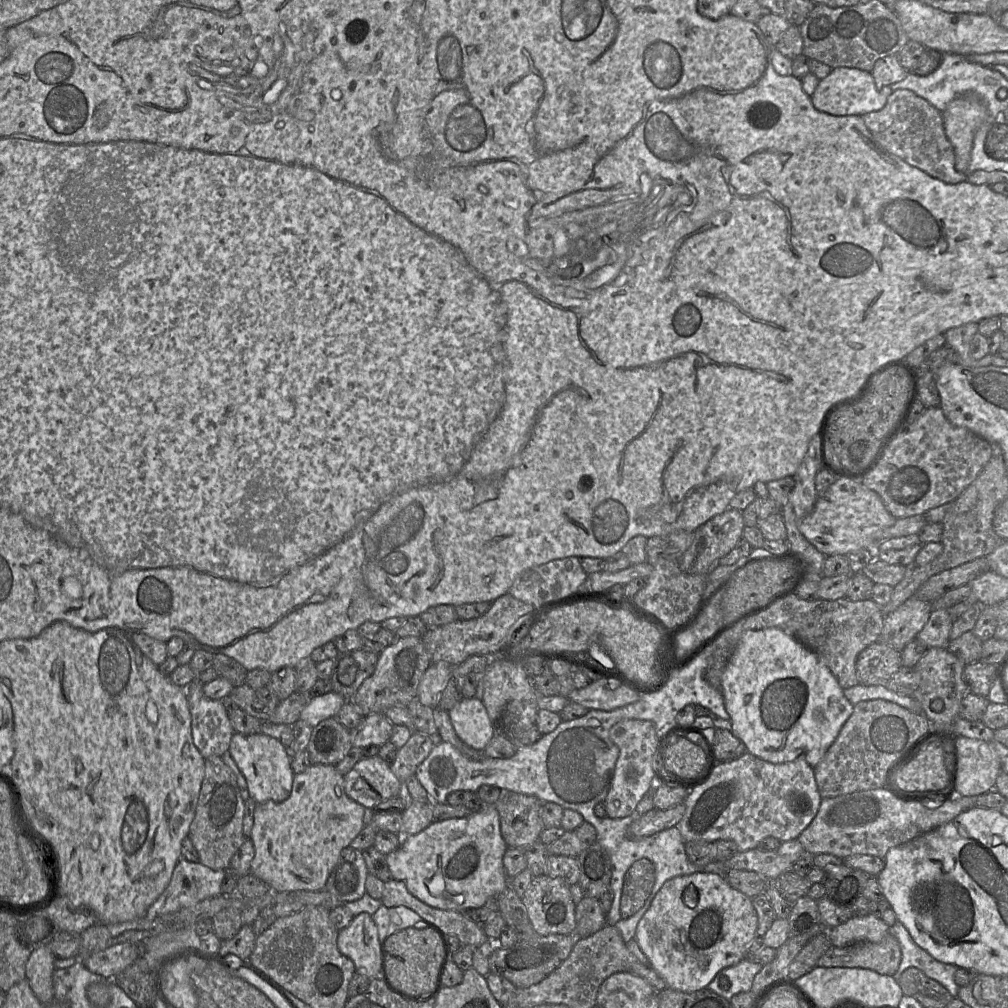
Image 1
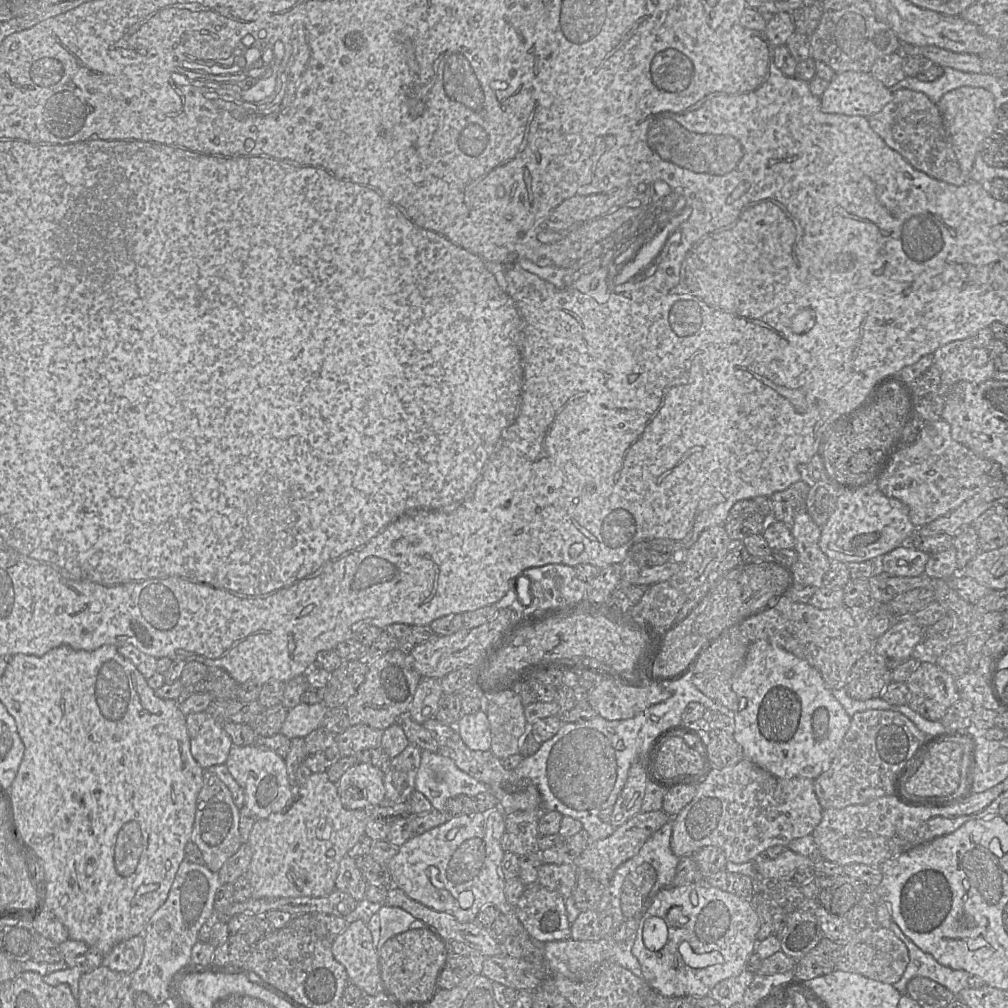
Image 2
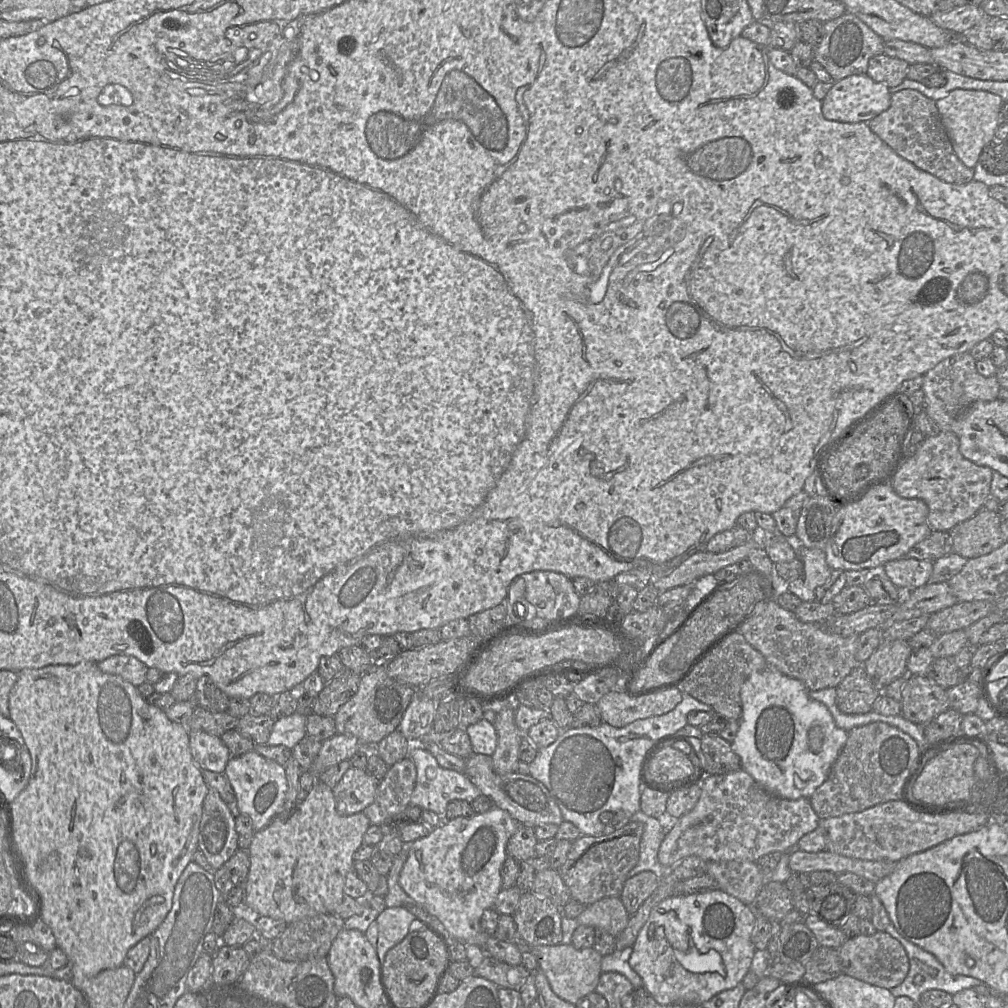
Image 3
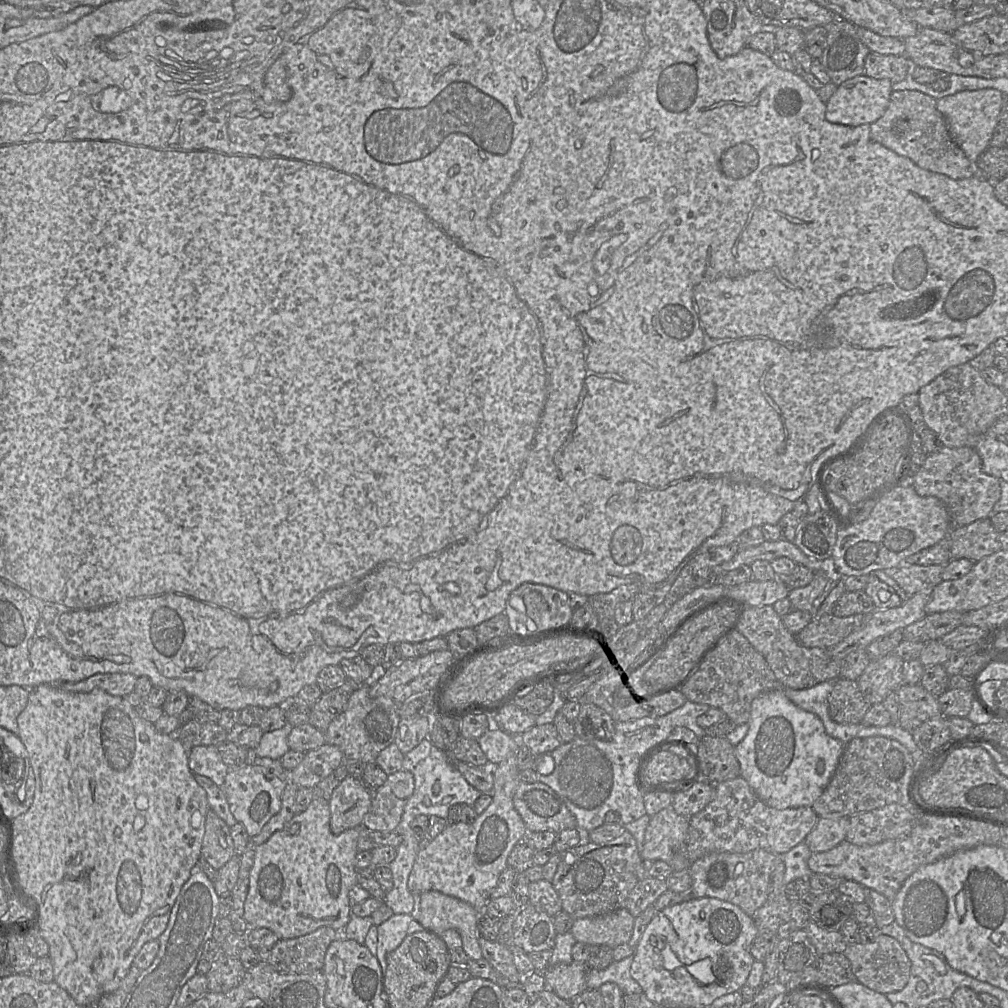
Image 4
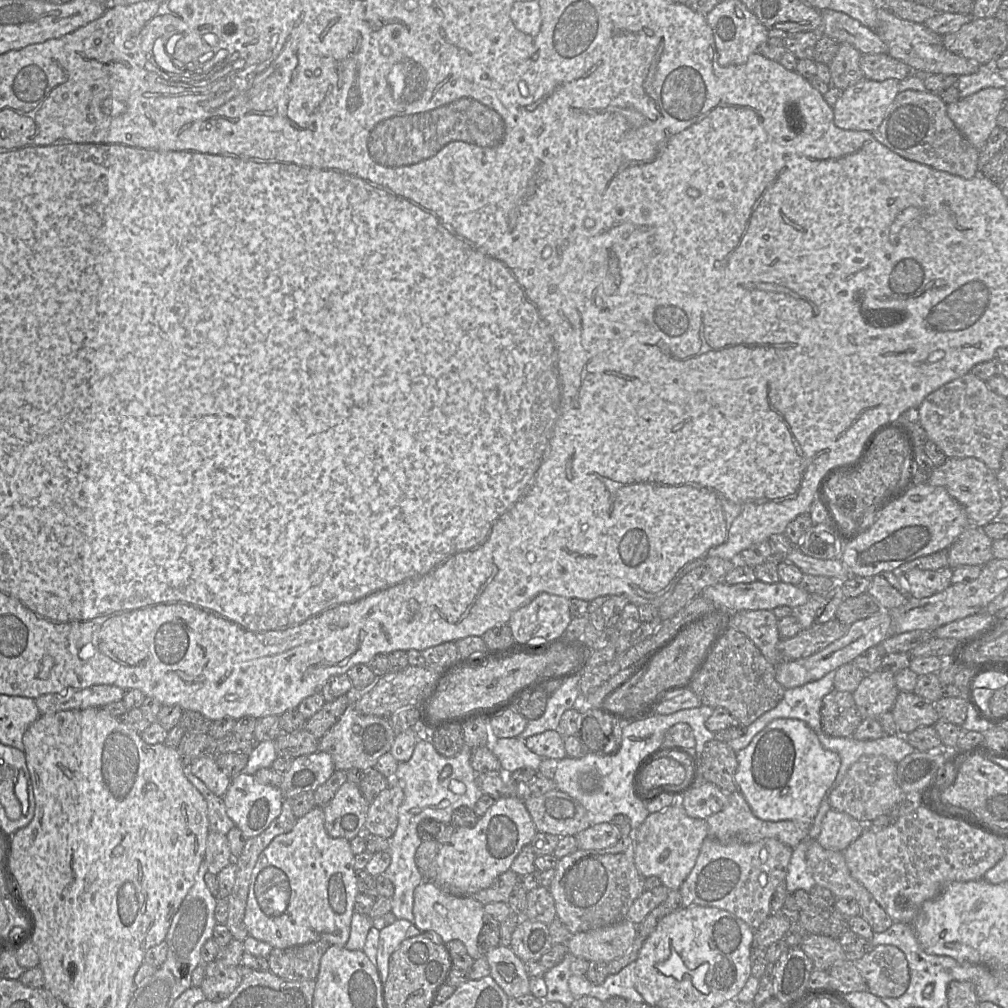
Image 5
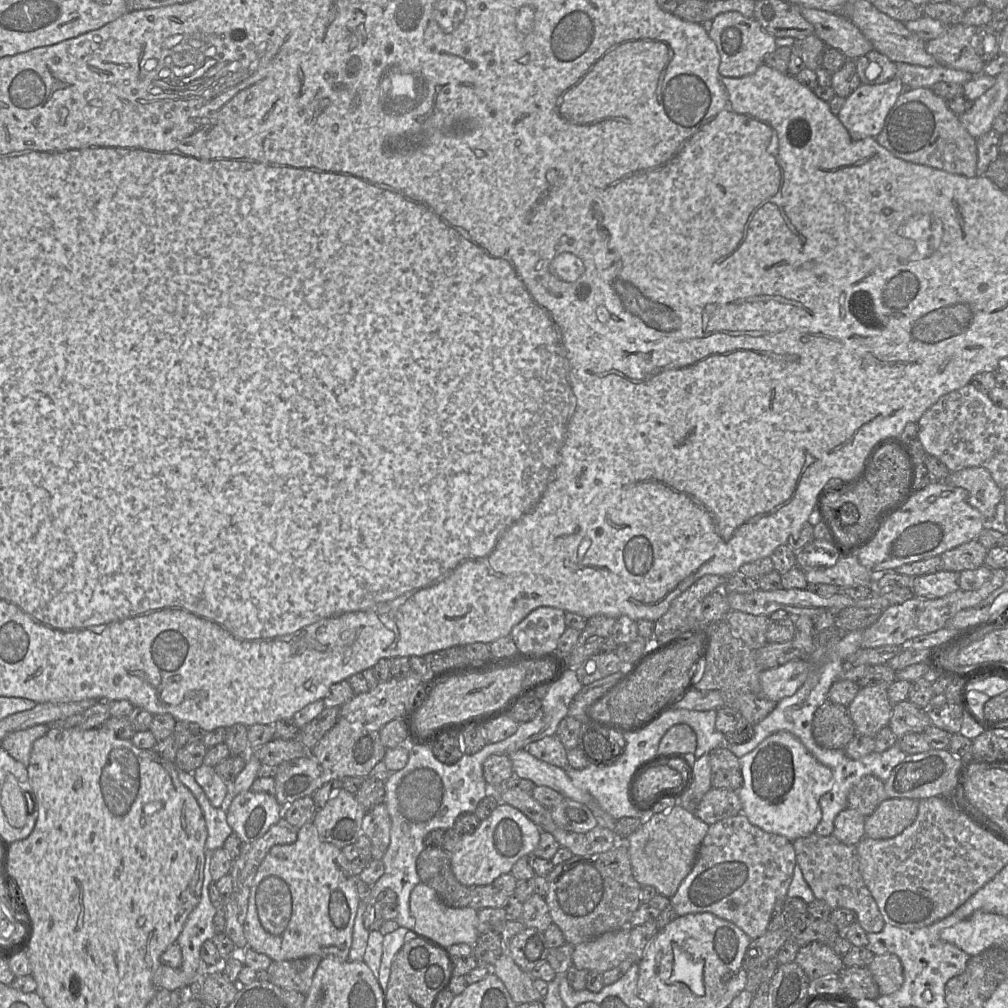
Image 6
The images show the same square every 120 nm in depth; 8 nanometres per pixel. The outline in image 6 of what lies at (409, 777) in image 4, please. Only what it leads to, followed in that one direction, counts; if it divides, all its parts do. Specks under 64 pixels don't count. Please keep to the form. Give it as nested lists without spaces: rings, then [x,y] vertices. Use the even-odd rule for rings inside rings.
[[[385,803],[367,811],[362,820],[362,833],[371,841],[372,859],[381,860],[390,843],[391,820]]]

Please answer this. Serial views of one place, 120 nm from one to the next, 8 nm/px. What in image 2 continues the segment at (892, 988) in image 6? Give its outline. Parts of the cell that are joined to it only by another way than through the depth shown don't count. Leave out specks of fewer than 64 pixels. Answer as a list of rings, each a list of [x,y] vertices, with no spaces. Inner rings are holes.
[[[865,927],[843,944],[834,970],[861,974],[869,979],[893,985],[901,979],[908,963],[908,949],[893,931],[884,927]]]

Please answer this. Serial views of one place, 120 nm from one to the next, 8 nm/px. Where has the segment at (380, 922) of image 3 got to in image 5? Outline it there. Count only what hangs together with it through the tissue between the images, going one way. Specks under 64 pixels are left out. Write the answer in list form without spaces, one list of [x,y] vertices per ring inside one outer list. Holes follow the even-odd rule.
[[[397,919],[394,923],[379,930],[379,946],[376,959],[376,967],[383,984],[388,978],[389,959],[391,954],[406,939],[406,932],[412,923],[408,920]]]

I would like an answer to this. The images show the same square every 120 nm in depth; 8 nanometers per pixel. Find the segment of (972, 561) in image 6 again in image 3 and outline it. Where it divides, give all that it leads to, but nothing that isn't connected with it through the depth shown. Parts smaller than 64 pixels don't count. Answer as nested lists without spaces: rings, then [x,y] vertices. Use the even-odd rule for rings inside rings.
[[[982,508],[972,518],[957,524],[951,529],[952,551],[966,559],[986,555],[1005,543],[1000,530],[1002,519],[996,508]]]

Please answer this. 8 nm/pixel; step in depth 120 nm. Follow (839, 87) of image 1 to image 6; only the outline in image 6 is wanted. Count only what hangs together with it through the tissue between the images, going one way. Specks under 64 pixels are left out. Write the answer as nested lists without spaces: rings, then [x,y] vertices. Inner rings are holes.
[[[894,77],[882,84],[862,84],[845,98],[838,119],[855,140],[876,137],[904,85]]]

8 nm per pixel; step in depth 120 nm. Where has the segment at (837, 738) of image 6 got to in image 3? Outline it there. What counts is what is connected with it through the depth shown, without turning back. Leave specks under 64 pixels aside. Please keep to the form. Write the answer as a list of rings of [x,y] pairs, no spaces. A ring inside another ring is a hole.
[[[857,665],[836,687],[836,705],[845,714],[865,714],[881,695],[863,665]]]

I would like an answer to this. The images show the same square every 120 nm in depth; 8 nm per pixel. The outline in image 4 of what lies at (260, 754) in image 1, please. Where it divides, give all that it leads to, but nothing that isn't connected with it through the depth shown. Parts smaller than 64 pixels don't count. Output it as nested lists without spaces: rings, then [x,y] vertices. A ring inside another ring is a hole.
[[[247,763],[239,769],[230,770],[227,773],[223,790],[230,810],[235,819],[245,827],[250,837],[258,835],[271,817],[279,812],[287,782],[287,777],[266,778],[260,768],[251,763]]]

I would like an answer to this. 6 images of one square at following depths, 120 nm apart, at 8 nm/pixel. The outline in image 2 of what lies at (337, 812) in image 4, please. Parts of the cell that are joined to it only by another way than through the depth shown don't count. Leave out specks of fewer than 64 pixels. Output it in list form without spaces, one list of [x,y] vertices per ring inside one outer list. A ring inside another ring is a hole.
[[[371,763],[355,764],[341,776],[337,790],[345,808],[374,810],[385,796],[384,773]]]

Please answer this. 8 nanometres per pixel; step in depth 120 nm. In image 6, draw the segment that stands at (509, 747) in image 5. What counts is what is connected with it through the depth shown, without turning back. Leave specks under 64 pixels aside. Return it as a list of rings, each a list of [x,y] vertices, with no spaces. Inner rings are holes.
[[[526,749],[508,755],[512,762],[514,776],[529,779],[535,786],[550,787],[564,798],[584,804],[592,812],[599,826],[614,831],[617,820],[605,812],[591,794],[577,788],[564,769],[539,760]]]

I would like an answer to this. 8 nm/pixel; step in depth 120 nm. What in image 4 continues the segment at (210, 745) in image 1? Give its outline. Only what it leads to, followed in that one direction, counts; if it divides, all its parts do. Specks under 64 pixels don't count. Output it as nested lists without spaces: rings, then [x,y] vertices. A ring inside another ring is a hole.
[[[195,746],[189,751],[189,768],[194,774],[211,779],[218,786],[223,786],[229,768],[223,762],[218,746]]]

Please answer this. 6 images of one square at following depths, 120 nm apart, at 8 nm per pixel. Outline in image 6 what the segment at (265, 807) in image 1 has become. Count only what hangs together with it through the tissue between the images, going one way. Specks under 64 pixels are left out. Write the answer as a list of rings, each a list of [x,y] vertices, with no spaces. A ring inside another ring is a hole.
[[[313,822],[298,830],[297,840],[291,844],[273,846],[260,864],[253,880],[244,922],[247,948],[263,953],[272,961],[285,961],[319,955],[333,955],[339,960],[349,960],[352,933],[360,898],[356,877],[350,862],[340,848],[320,839]]]

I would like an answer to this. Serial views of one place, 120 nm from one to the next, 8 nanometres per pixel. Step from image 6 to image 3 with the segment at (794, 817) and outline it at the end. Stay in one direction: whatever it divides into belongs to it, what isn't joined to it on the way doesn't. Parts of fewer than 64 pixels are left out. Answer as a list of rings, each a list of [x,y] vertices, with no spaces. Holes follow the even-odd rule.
[[[771,666],[751,674],[740,691],[742,714],[739,729],[731,744],[740,758],[740,768],[769,793],[785,798],[810,798],[826,780],[829,771],[843,749],[848,731],[839,728],[827,707],[809,696],[806,686]]]

